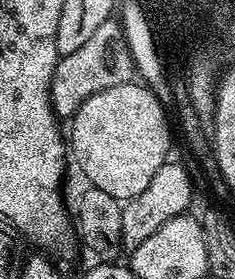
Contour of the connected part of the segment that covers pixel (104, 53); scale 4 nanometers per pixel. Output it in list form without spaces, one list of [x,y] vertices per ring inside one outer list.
[[[110,20],[103,23],[95,32],[95,36],[91,36],[91,40],[83,44],[83,48],[58,57],[49,89],[49,99],[58,119],[69,120],[87,99],[95,96],[95,92],[103,92],[107,88],[127,84],[134,81],[134,78],[133,58],[128,40],[125,39],[124,28],[120,21]]]

